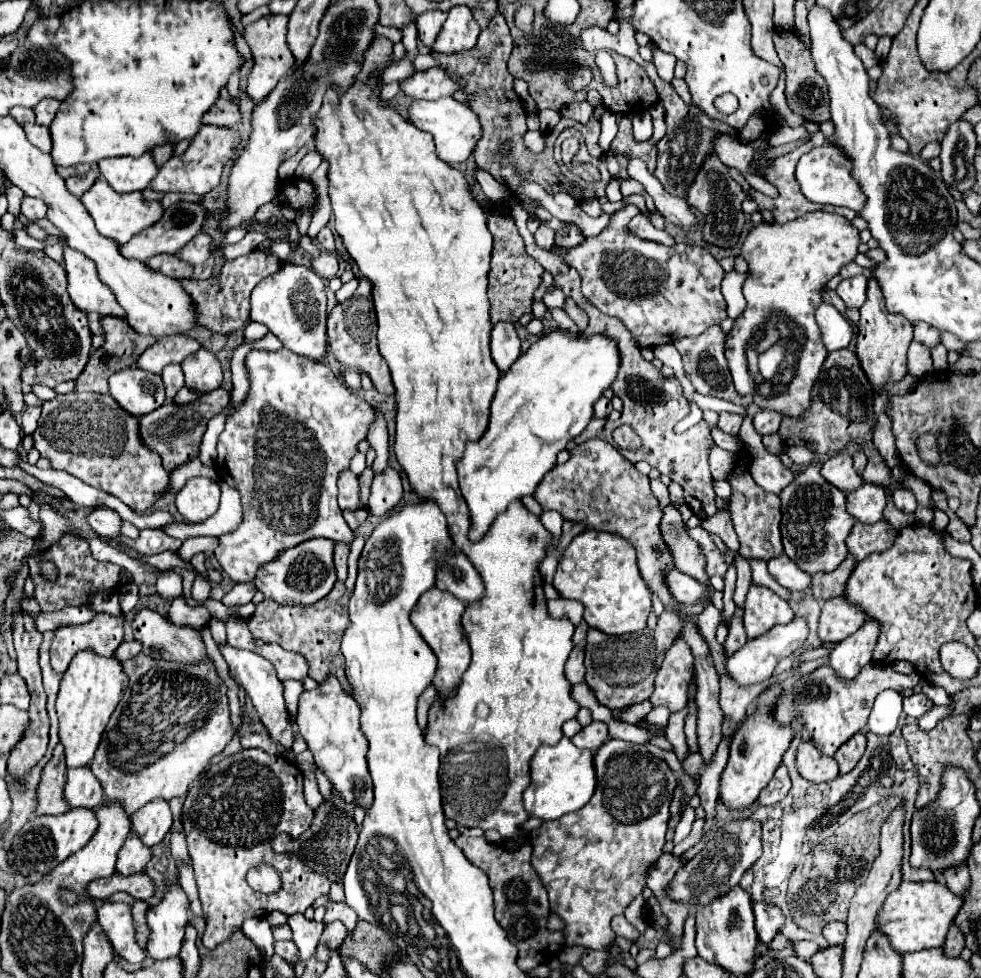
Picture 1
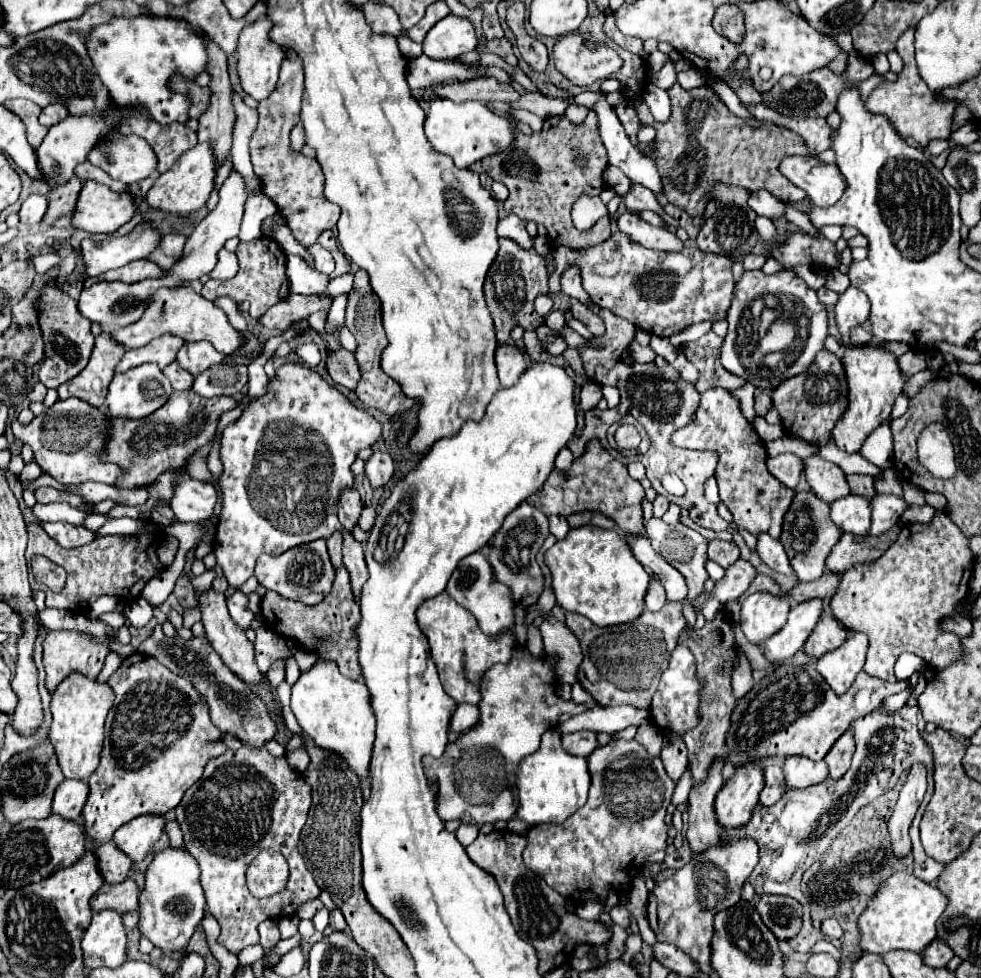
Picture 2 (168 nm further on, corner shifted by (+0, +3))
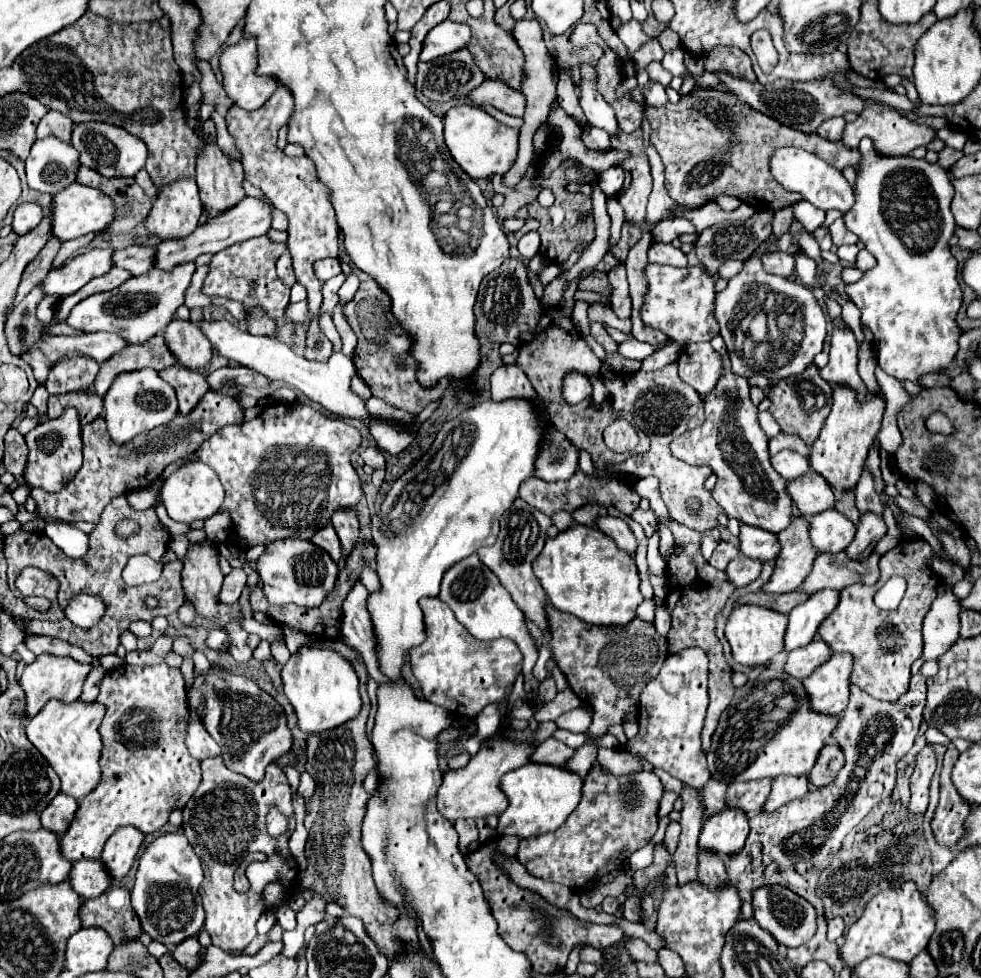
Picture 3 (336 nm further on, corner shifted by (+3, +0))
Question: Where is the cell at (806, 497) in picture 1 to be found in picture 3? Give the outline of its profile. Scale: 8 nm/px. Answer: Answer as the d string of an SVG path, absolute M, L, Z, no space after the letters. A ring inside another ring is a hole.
M793 516L791 524L777 536L783 552L775 564L775 572L763 592L785 594L797 590L809 576L815 558L819 556L817 548L811 544L809 522L803 516Z

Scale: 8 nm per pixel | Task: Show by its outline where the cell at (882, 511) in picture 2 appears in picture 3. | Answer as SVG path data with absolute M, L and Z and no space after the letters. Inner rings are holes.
M867 512L861 516L861 520L857 524L855 540L845 548L845 552L855 560L867 558L873 552L879 538L885 536L885 532L887 532L887 524L885 524L883 516L879 516L875 512Z

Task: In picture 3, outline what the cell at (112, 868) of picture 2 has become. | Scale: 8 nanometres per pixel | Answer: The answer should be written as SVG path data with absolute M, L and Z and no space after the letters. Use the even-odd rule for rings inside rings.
M79 860L73 864L69 882L75 892L87 900L101 896L113 884L113 878L101 860Z

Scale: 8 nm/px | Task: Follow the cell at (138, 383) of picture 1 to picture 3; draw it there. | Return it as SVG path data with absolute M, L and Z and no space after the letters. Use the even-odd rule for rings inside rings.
M143 368L119 374L105 394L103 408L111 438L117 444L125 444L139 432L149 432L159 424L167 424L167 420L171 420L177 414L177 396L175 390L165 380L161 380L153 368Z

